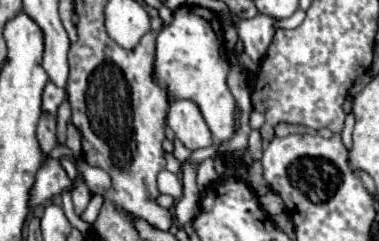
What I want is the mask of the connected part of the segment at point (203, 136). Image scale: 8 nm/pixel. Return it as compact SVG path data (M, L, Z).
M177 100L169 104L167 126L175 132L175 136L189 150L199 150L213 144L211 132L197 108L197 104L189 100Z

